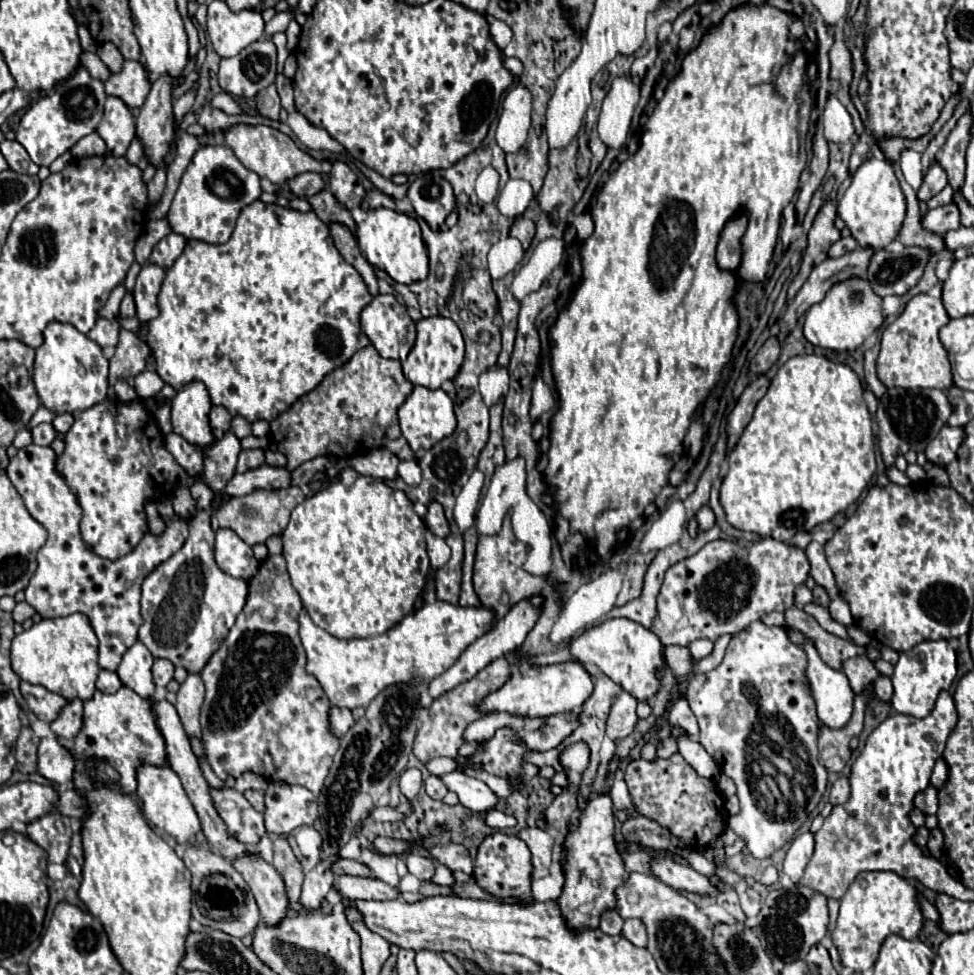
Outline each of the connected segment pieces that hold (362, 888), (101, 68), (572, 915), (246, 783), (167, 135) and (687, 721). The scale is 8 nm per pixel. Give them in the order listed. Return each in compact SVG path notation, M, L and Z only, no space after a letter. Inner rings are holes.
M339 876L335 886L343 898L355 900L393 900L399 896L399 890L377 878L359 878L359 876Z
M83 50L81 56L79 56L79 64L81 64L83 68L87 68L87 72L89 72L93 78L99 78L101 82L105 82L105 80L111 76L109 70L107 70L107 66L101 62L101 58L99 58L95 52Z
M599 794L581 812L577 830L565 836L567 846L567 856L563 862L565 886L557 902L571 928L585 928L585 926L597 928L601 912L615 906L615 886L627 880L627 872L621 854L615 848L613 834L615 834L615 820L611 798L607 794Z
M247 772L247 774L239 776L233 786L235 786L239 792L245 792L245 790L263 790L263 792L265 792L265 790L267 790L267 784L269 784L269 782L267 782L263 776Z
M159 78L141 106L137 116L137 138L149 158L149 164L161 168L173 142L173 108L171 108L171 78Z
M677 696L673 700L673 706L667 714L667 722L673 724L673 726L681 726L683 730L687 730L693 738L699 736L699 726L695 722L695 714L691 714L691 708L689 708L689 702L687 702L687 696Z

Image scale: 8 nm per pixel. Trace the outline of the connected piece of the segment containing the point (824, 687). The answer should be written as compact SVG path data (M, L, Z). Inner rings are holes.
M801 646L807 652L809 668L807 678L817 704L819 722L831 730L845 728L853 716L855 692L849 686L849 678L831 666L827 666L815 648Z

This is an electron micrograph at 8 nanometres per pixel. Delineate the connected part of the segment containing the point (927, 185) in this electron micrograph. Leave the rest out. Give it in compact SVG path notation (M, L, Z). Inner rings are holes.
M933 164L927 172L927 176L923 178L921 188L917 190L917 198L921 202L927 202L929 198L933 198L935 194L939 194L943 188L947 186L947 172L941 168L941 164Z

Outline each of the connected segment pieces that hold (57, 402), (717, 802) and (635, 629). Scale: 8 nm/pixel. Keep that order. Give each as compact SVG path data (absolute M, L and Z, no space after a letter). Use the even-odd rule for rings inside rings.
M51 322L43 332L43 344L37 348L33 382L39 400L45 408L55 414L63 412L83 412L107 398L107 358L97 342L87 334L75 330L71 324Z
M675 752L667 760L657 758L655 762L629 762L625 768L625 782L639 814L657 820L689 848L693 846L693 850L705 850L709 842L725 830L727 816L723 810L723 796L719 794L717 784L713 780L697 776L697 772L683 760L679 752Z
M613 618L599 626L593 626L571 642L571 652L583 664L597 666L605 676L609 676L615 684L619 684L639 702L647 702L661 688L657 670L665 666L663 646L651 630L639 626L637 622L631 622L627 618Z

